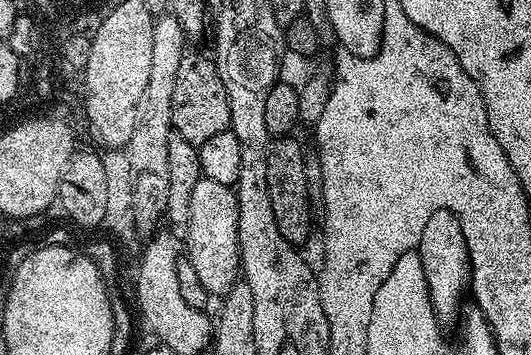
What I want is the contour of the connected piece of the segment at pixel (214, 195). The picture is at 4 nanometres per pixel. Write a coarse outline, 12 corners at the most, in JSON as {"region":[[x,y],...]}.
{"region":[[201,178],[186,257],[209,296],[241,278],[233,188]]}

